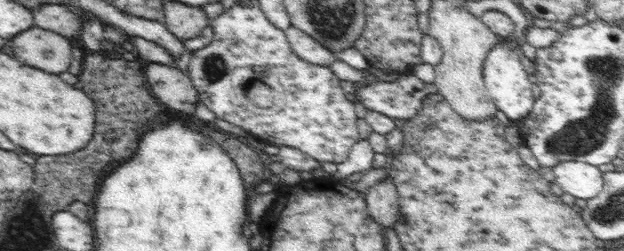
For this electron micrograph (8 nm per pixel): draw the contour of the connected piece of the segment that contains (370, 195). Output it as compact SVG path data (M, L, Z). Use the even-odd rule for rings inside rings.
M389 176L369 186L364 201L368 215L380 223L384 231L393 228L399 218L399 198L396 185Z

